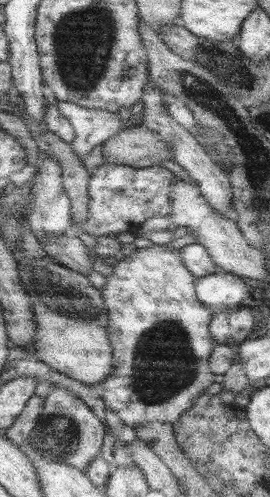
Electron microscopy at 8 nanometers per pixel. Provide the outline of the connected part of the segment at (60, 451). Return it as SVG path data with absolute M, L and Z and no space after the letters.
M53 389L47 393L43 401L43 411L35 427L31 429L27 443L23 443L19 449L21 451L33 449L43 459L65 463L67 467L75 467L85 473L85 469L99 457L103 435L105 435L105 425L97 419L97 415L89 407L85 407L79 399L67 393L69 391L63 391L63 389Z

